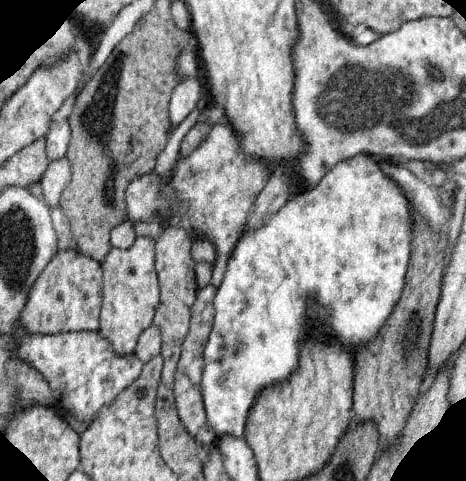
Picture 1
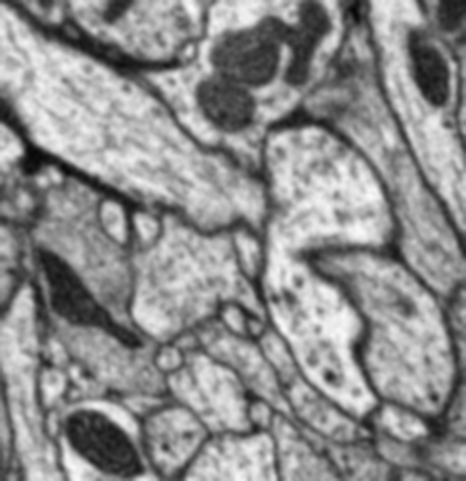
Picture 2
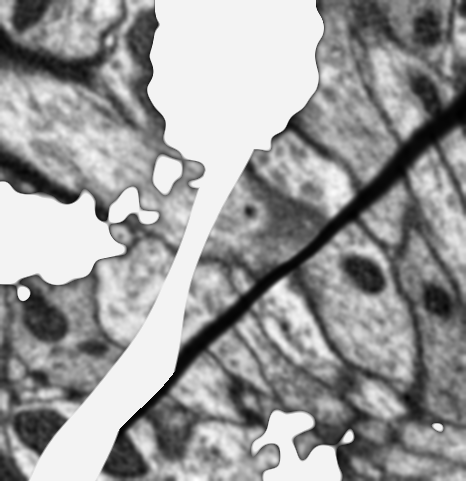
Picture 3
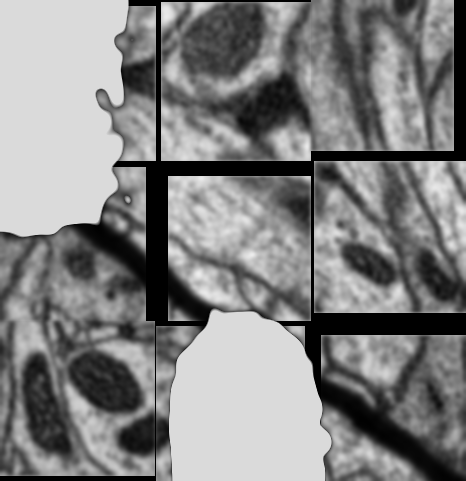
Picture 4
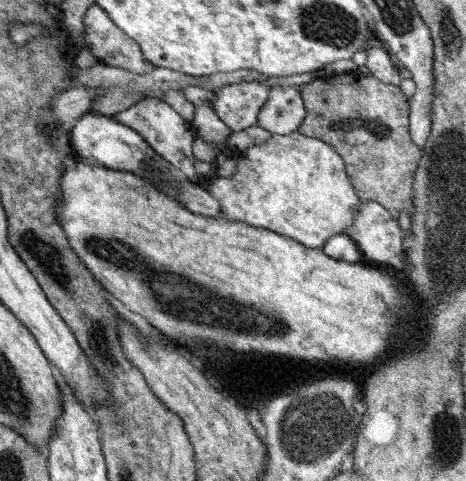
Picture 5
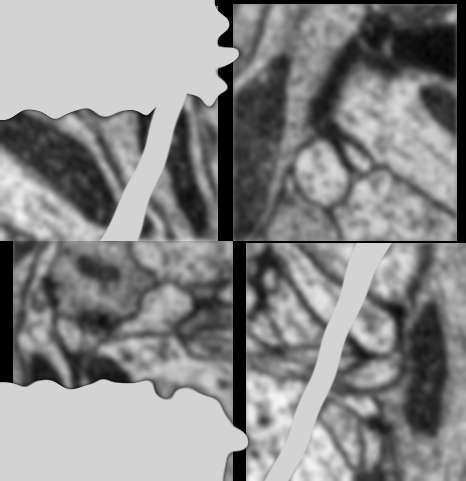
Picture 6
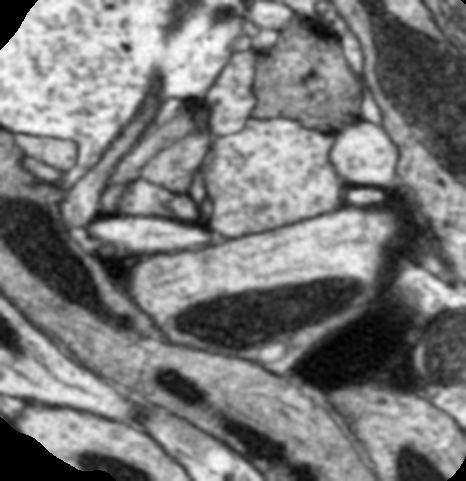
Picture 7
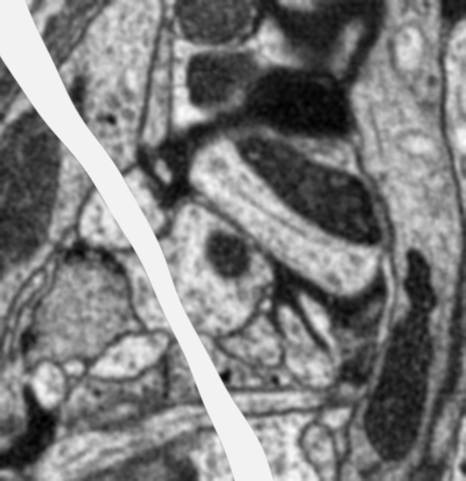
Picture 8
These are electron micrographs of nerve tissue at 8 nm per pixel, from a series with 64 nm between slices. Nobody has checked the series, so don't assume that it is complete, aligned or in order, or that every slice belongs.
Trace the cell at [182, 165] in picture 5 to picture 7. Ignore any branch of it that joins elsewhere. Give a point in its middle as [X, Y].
[143, 197]

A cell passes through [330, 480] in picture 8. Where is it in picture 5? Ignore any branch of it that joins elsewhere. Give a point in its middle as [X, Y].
[107, 43]

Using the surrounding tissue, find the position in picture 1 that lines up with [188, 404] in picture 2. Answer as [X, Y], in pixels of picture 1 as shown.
[104, 284]

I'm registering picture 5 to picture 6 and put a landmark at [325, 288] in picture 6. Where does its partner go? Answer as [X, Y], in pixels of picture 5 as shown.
[141, 166]

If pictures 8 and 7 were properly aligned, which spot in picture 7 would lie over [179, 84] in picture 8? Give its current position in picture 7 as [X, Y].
[424, 272]

